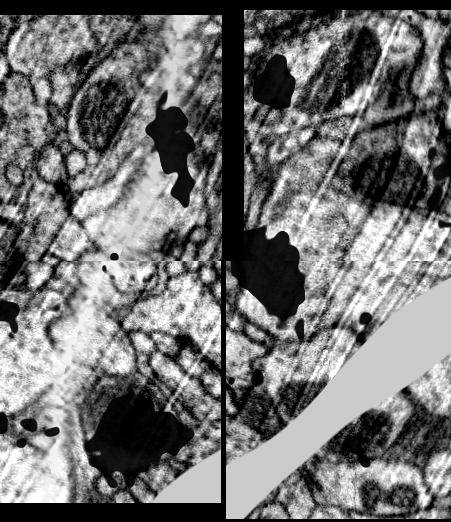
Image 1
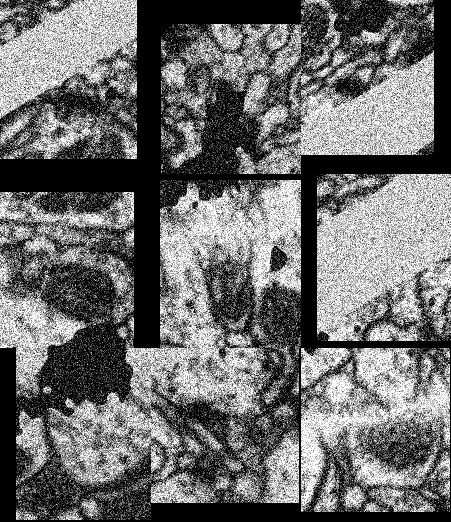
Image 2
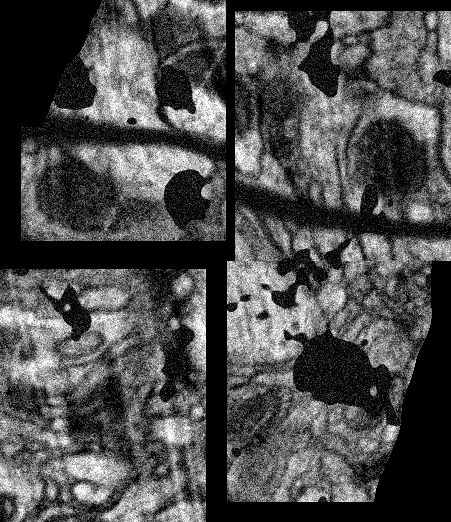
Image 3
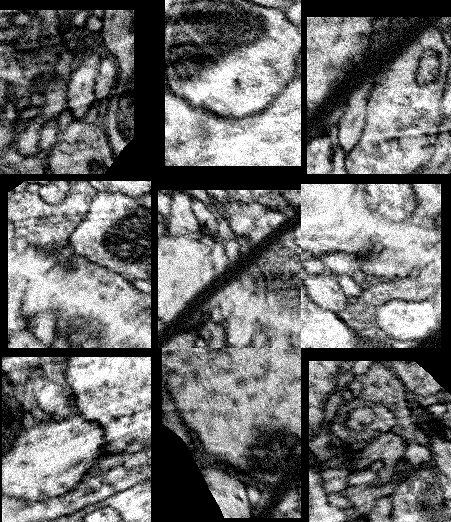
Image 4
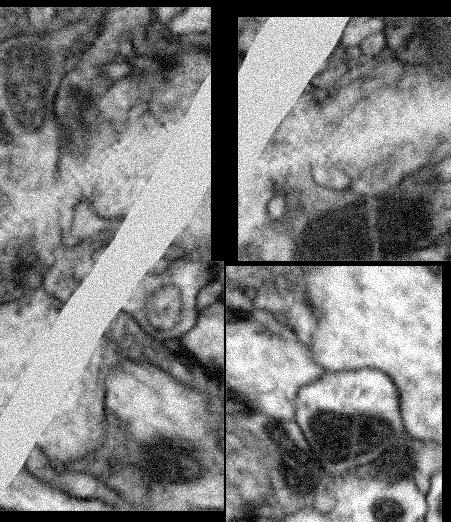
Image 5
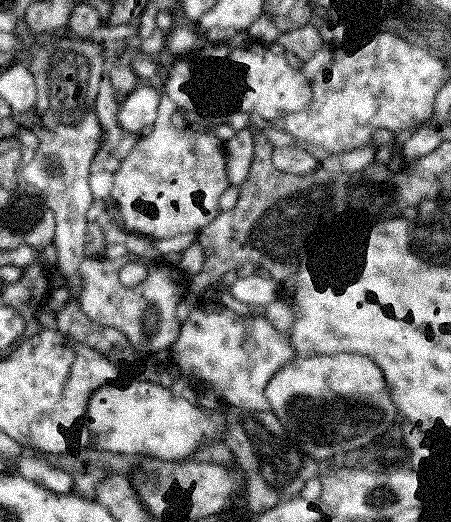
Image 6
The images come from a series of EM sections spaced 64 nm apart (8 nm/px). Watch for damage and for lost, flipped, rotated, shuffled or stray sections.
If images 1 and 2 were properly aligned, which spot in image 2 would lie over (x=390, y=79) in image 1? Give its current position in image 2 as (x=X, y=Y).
(x=117, y=219)

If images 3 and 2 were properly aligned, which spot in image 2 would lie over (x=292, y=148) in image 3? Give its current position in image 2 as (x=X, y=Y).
(x=213, y=269)

